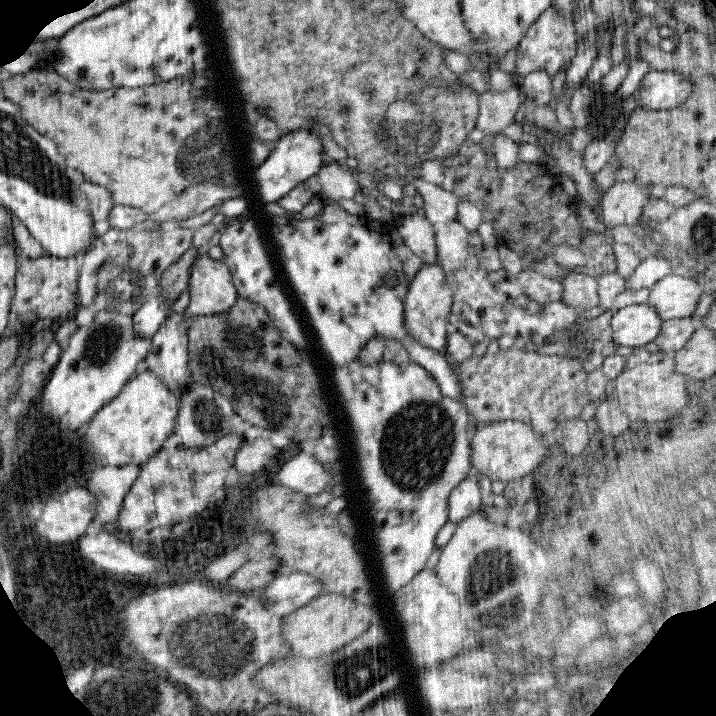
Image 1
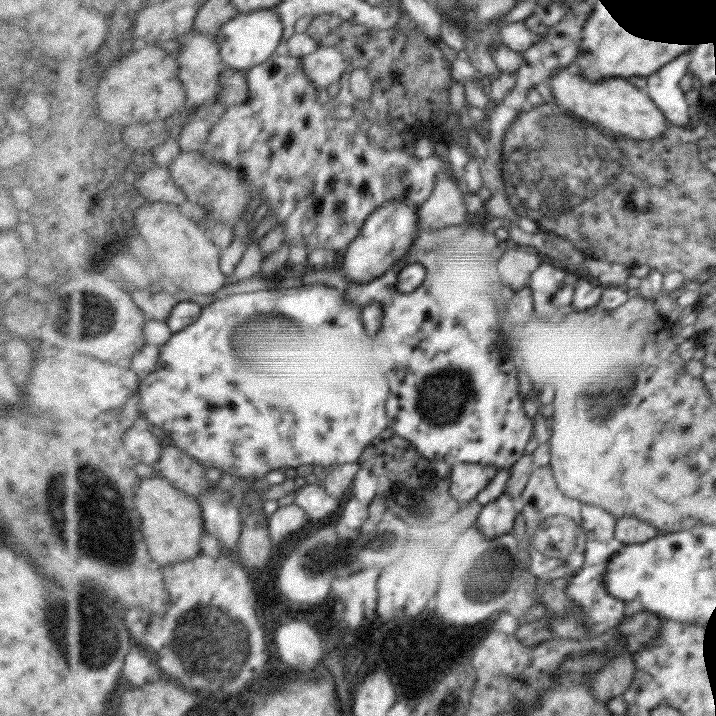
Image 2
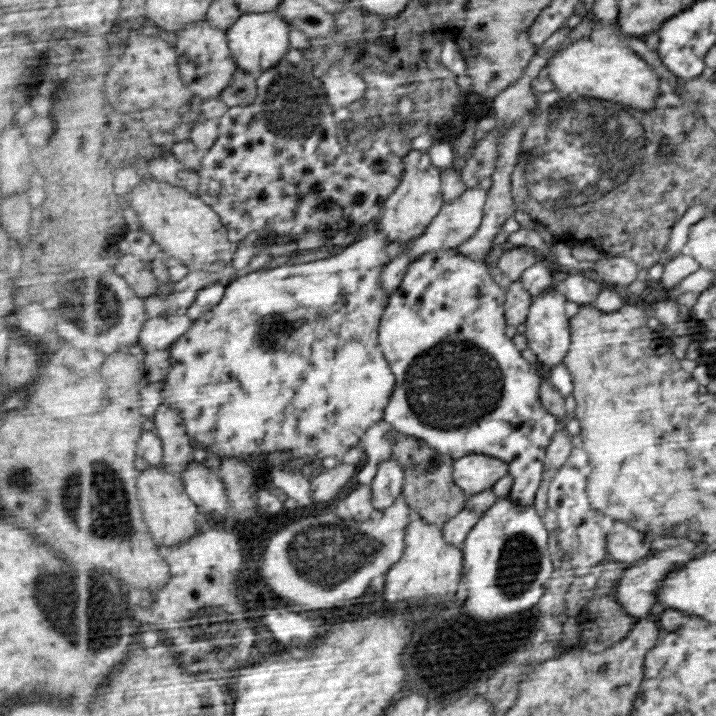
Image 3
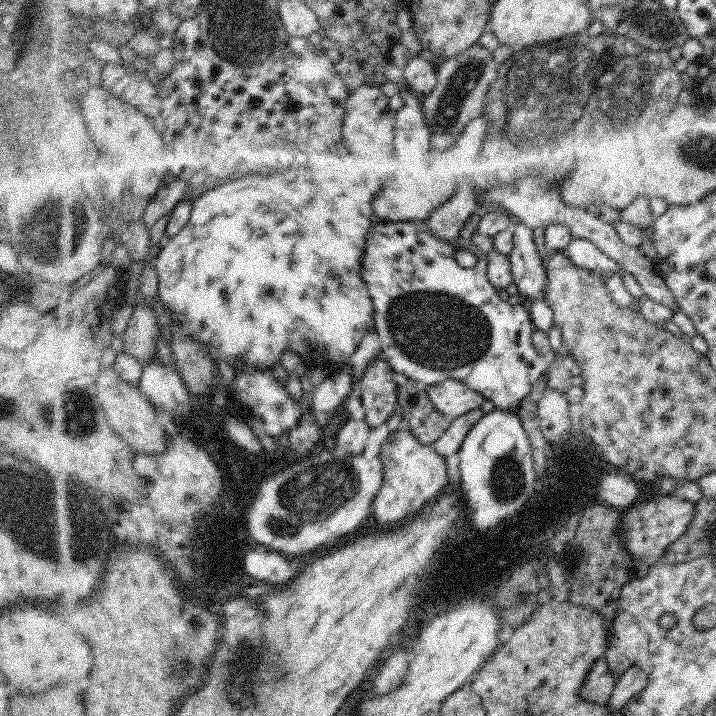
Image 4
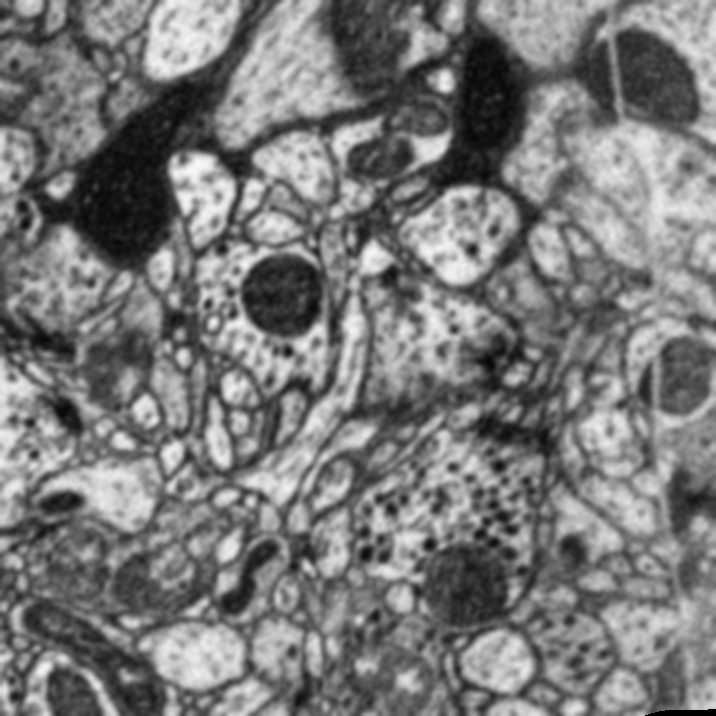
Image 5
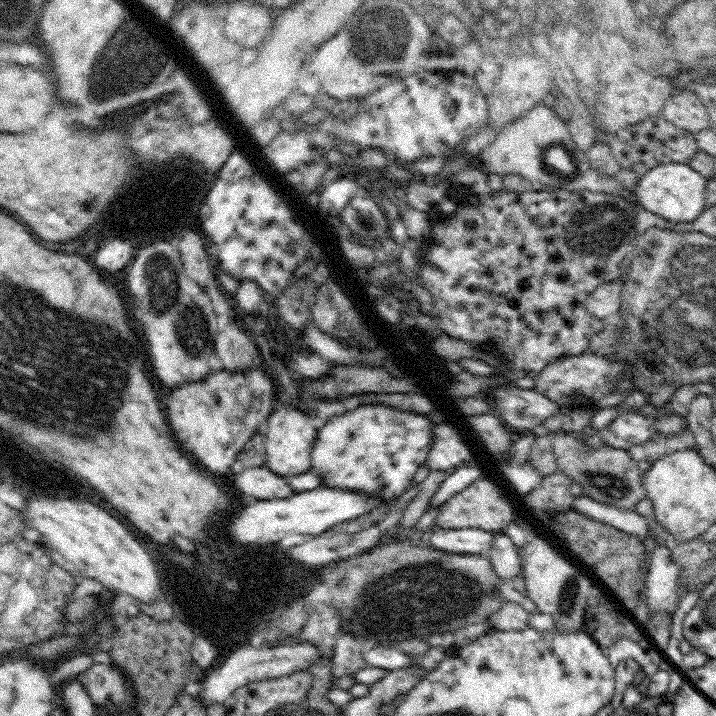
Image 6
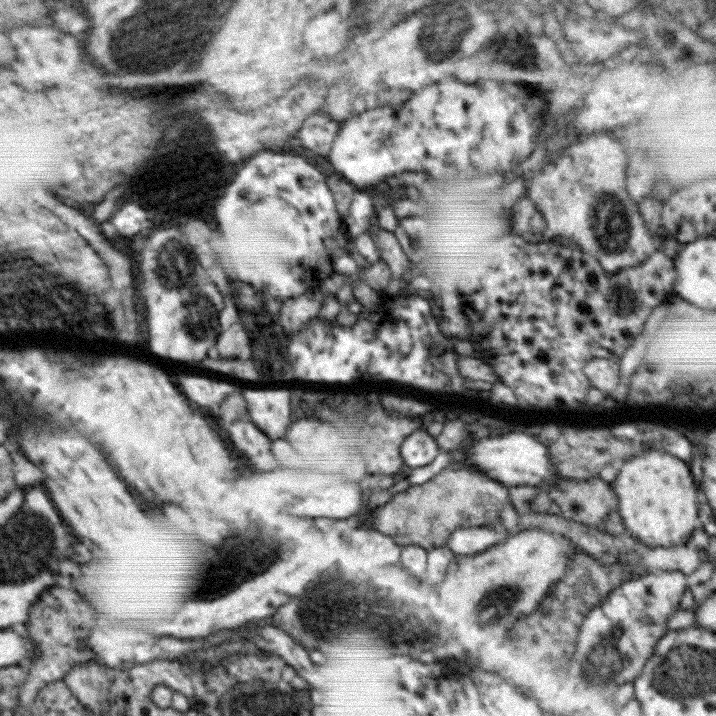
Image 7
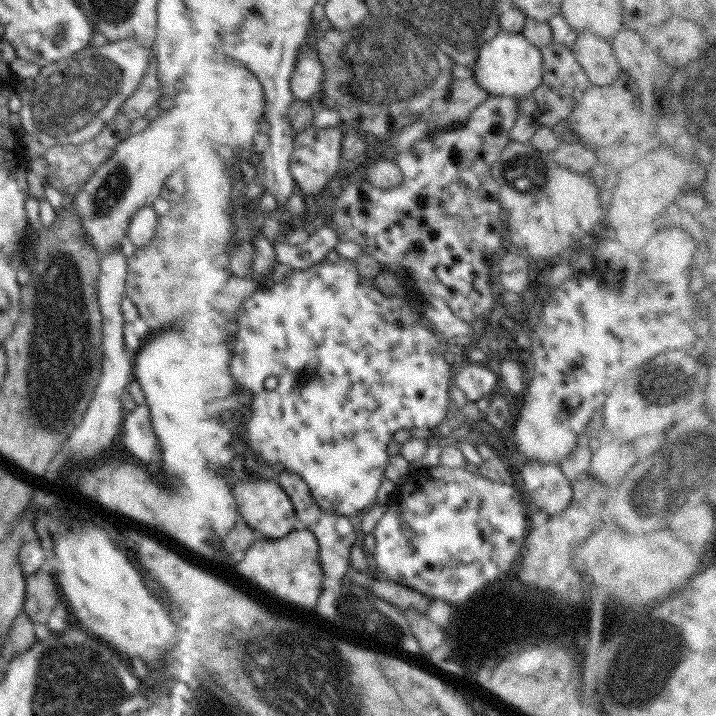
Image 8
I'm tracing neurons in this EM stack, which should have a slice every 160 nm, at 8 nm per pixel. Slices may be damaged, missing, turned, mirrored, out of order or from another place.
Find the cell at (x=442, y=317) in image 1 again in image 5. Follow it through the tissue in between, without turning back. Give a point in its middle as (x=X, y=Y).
(x=328, y=539)

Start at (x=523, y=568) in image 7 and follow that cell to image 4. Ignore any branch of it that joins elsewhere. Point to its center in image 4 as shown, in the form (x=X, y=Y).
(x=609, y=171)

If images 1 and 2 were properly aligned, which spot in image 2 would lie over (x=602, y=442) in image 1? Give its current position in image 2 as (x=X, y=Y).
(x=128, y=174)

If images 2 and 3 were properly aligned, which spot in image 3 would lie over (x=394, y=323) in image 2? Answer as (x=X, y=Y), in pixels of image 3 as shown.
(x=399, y=307)

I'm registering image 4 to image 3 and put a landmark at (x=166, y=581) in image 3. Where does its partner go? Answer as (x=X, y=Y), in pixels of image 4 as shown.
(x=152, y=516)

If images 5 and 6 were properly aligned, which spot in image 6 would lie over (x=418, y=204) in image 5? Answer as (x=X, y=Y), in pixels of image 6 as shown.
(x=225, y=265)

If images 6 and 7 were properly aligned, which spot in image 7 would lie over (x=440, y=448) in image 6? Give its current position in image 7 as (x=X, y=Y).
(x=377, y=458)

